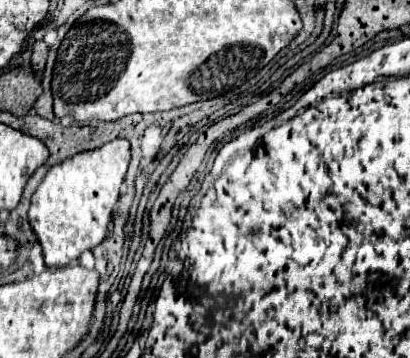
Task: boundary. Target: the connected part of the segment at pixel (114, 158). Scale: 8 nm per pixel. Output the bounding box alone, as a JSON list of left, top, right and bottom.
[28,137,130,267]

